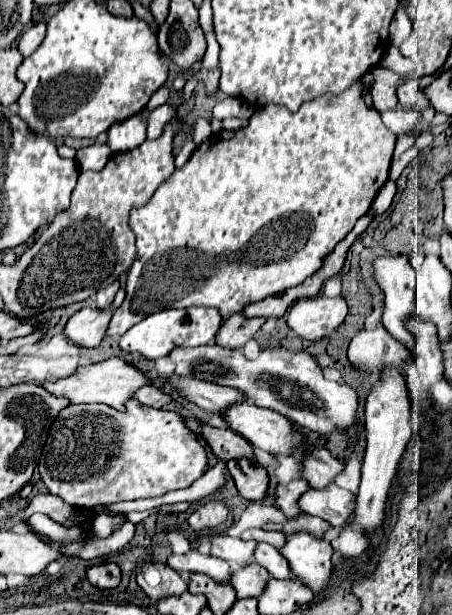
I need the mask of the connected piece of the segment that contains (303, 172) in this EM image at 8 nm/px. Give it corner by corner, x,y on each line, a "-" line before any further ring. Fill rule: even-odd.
360,81
356,85
352,85
348,91
344,91
342,95
338,95
338,97
326,97
324,95
320,99
304,103
298,111
288,111
286,107
262,107
262,109
254,111
254,115
250,117
248,127
238,129
238,131
222,129
218,133
212,133
202,145
196,147
190,161
182,169
176,169
172,179
164,181
156,189
156,193
148,201
148,205
132,211
130,227
136,233
138,253
136,253
136,259
134,259
134,263
128,271
126,299
114,311
106,335
120,337
132,325
140,323
148,315
158,313
162,309
170,309
170,307
176,307
176,309
180,309
180,307
184,307
184,309
186,307
200,307
200,305
216,307
220,311
220,315
224,319
228,319
234,313
244,313
244,307
250,305
250,303
256,303
260,299
266,299
270,295
276,295
276,293
282,293
290,287
300,285
306,277
310,277
314,271
318,271
318,267
322,265
322,255
328,255
328,251
332,251
332,247
336,247
336,243
352,231
352,227
360,219
360,215
364,215
364,211
370,209
376,193
388,181
388,167
390,167
390,157
392,157
392,151
394,151
394,143
396,143
396,135
382,123
380,113
376,109
370,111
364,105
362,83

